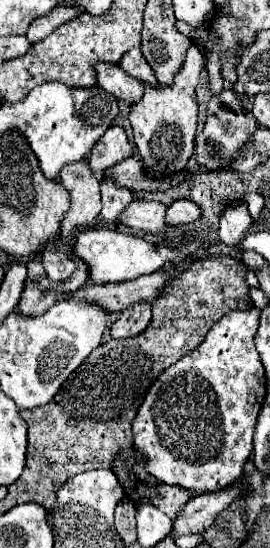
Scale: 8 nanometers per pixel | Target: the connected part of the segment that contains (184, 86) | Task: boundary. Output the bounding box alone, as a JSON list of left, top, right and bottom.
[128,47,204,179]

